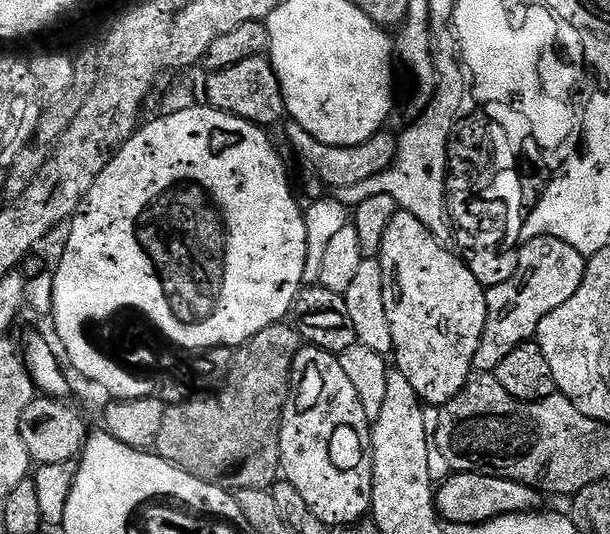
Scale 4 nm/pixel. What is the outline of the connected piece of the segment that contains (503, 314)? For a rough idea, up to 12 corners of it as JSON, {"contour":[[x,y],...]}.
{"contour":[[557,238],[519,247],[509,282],[487,287],[472,361],[494,372],[533,341],[584,279]]}

